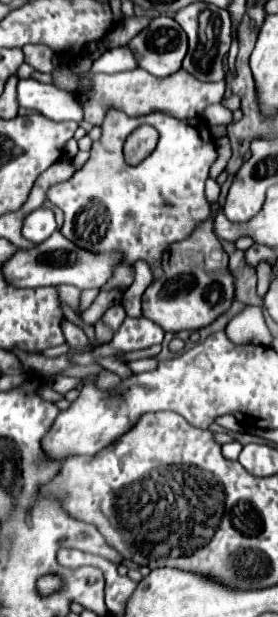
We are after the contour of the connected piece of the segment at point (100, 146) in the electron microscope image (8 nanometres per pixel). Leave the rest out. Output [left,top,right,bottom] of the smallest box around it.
[48,111,218,315]

